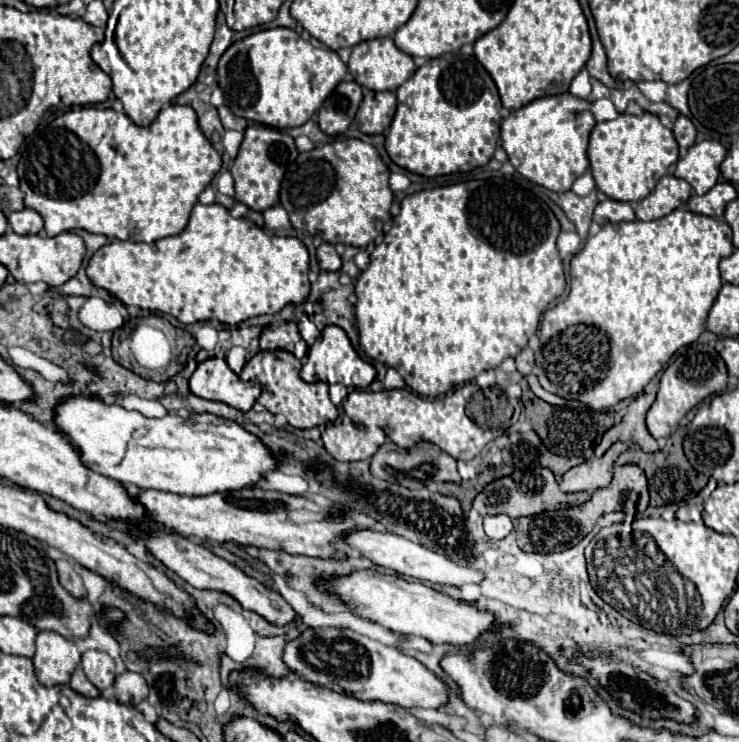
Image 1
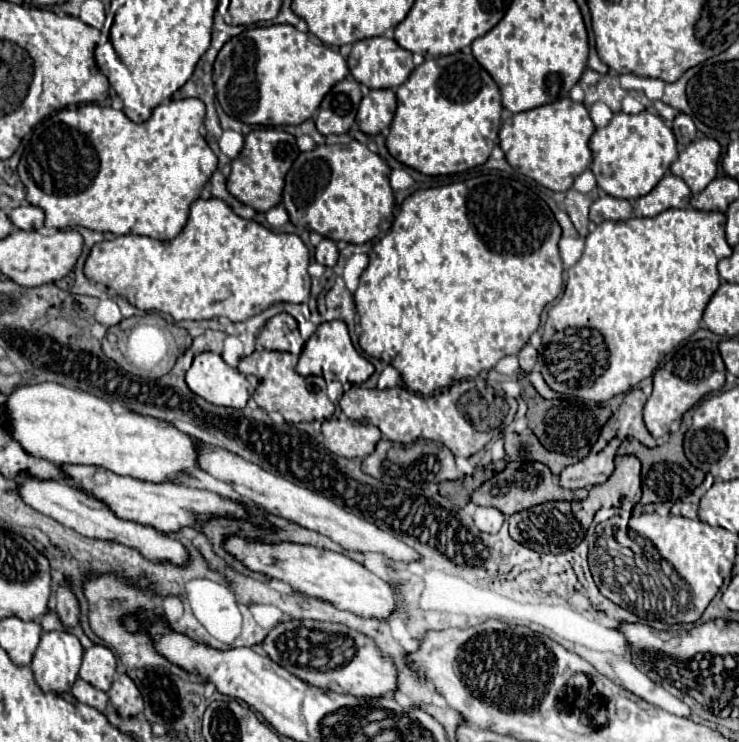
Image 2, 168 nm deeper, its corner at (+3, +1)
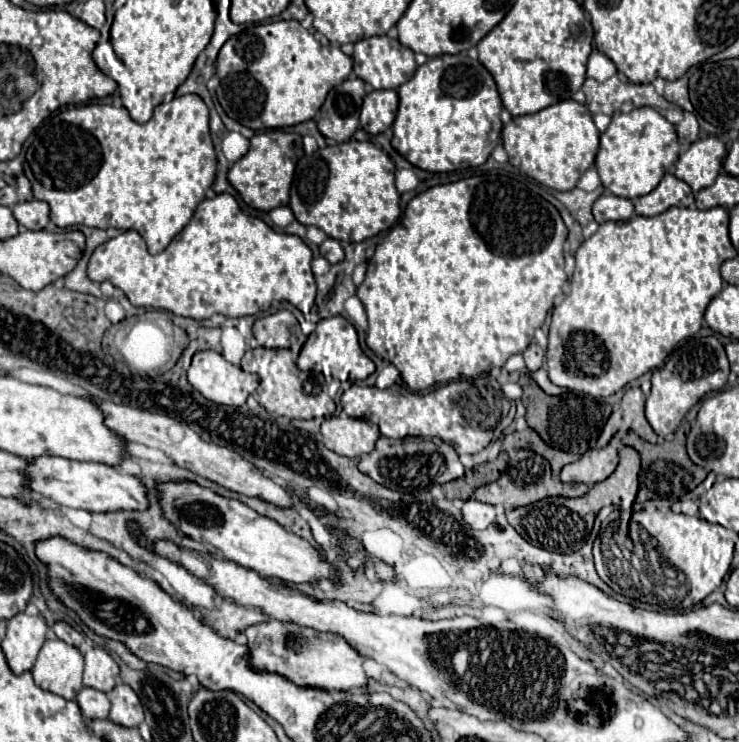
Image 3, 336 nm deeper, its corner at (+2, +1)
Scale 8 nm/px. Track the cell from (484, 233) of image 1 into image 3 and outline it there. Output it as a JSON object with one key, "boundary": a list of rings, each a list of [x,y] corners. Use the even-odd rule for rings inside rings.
{"boundary":[[[509,164],[487,170],[481,176],[469,176],[451,184],[439,184],[417,194],[407,204],[401,222],[393,226],[387,238],[375,248],[375,254],[367,264],[367,276],[363,284],[357,288],[357,296],[363,302],[369,316],[367,346],[377,356],[397,366],[403,382],[415,392],[427,390],[441,382],[451,382],[459,378],[477,378],[481,374],[487,374],[493,366],[501,368],[509,356],[519,354],[529,346],[535,330],[541,328],[541,324],[545,322],[553,306],[553,300],[563,292],[563,286],[567,282],[567,276],[563,270],[565,268],[565,260],[563,260],[565,240],[567,240],[567,226],[563,224],[557,208],[541,196],[541,184]]]}

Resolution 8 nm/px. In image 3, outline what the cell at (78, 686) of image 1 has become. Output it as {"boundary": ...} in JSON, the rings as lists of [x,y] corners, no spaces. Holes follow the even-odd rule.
{"boundary":[[[83,688],[77,696],[77,704],[83,712],[83,716],[87,720],[95,720],[95,718],[107,718],[109,714],[109,698],[105,692],[93,690],[93,688]]]}

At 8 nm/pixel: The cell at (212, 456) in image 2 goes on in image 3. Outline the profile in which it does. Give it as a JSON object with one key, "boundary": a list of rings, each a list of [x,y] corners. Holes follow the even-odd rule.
{"boundary":[[[89,398],[95,406],[99,406],[99,410],[103,410],[103,424],[119,434],[121,438],[125,440],[131,440],[131,442],[139,442],[139,444],[145,444],[149,448],[157,448],[161,450],[165,456],[169,456],[177,466],[181,468],[187,468],[191,470],[193,474],[197,476],[203,476],[219,486],[225,486],[227,490],[233,490],[233,492],[239,492],[239,494],[245,494],[245,496],[261,496],[281,508],[287,508],[293,504],[293,496],[289,494],[289,490],[281,484],[275,484],[271,478],[259,474],[253,464],[249,464],[247,460],[243,460],[239,454],[223,448],[223,446],[215,446],[211,442],[205,442],[201,440],[187,424],[175,420],[175,418],[169,418],[169,416],[161,416],[161,414],[151,414],[151,412],[145,412],[145,410],[137,410],[137,408],[129,408],[129,406],[123,406],[123,404],[115,404],[111,400],[95,400],[95,398]]]}

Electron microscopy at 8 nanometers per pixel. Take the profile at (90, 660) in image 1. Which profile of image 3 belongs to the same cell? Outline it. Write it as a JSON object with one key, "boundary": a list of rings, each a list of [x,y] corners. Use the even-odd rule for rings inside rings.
{"boundary":[[[91,648],[85,654],[83,686],[101,692],[111,692],[117,682],[119,682],[119,666],[111,658],[111,654],[105,648]]]}

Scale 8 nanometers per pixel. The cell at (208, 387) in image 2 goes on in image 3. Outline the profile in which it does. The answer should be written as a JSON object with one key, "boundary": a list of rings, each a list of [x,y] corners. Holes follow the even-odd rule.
{"boundary":[[[203,350],[193,356],[187,370],[187,380],[215,404],[241,406],[249,396],[247,374],[215,350]]]}

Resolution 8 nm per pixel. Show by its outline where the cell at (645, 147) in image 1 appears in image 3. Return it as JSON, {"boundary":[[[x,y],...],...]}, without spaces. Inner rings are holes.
{"boundary":[[[635,108],[633,112],[615,112],[609,128],[601,134],[601,146],[595,158],[597,172],[601,176],[603,186],[621,198],[639,198],[649,194],[665,170],[675,164],[679,156],[677,132],[671,122],[657,108]]]}

